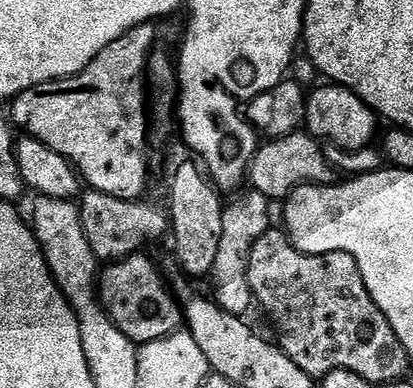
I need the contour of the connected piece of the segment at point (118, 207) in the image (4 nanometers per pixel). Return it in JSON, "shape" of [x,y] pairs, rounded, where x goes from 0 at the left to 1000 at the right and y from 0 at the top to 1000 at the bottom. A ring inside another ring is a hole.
{"shape":[[[201,490],[189,546],[203,580],[203,611],[213,611],[213,631],[223,631],[223,652],[257,683],[337,655],[351,639],[344,637],[351,626],[387,613],[407,595],[407,554],[395,536],[390,544],[383,534],[361,534],[354,518],[283,513],[240,492]]]}

